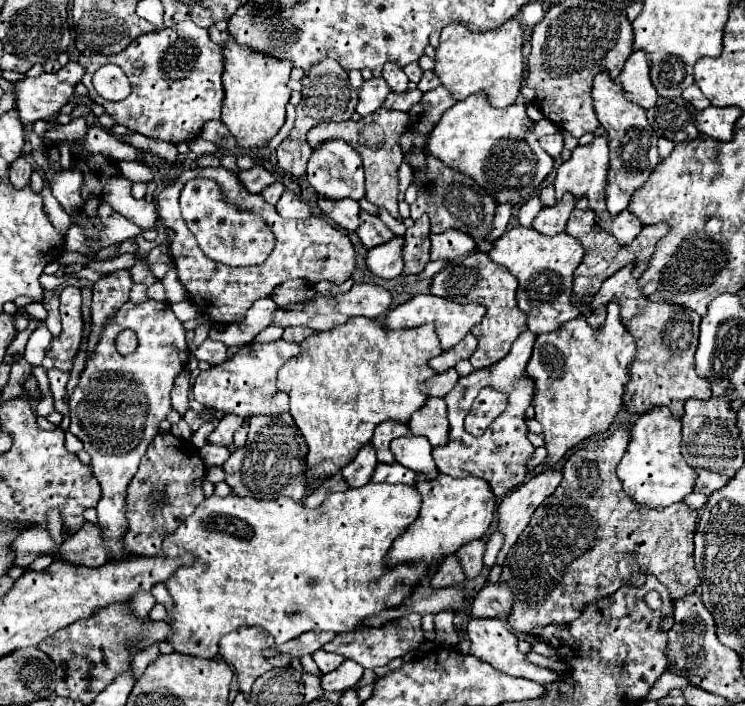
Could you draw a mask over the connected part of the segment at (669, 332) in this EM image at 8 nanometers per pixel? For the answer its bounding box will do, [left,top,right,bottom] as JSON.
[593,266,711,418]

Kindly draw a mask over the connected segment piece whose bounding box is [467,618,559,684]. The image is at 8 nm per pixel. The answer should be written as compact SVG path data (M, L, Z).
M471 618L469 620L469 626L467 626L467 634L469 634L469 640L471 640L471 654L481 658L483 662L491 664L493 668L509 674L509 676L521 676L521 678L529 678L533 682L539 682L539 684L547 684L547 682L555 682L559 676L549 670L549 668L541 668L541 666L535 666L531 662L525 660L525 656L519 652L517 648L517 642L519 638L507 628L505 620L501 618Z

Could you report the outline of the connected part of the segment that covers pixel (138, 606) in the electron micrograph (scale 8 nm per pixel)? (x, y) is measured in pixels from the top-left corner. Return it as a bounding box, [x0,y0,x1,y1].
[129,592,155,618]

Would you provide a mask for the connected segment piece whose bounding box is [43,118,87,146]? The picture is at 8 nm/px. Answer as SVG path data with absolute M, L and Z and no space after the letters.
M77 118L77 120L69 122L69 124L65 124L65 126L55 126L53 130L49 130L49 134L43 140L45 140L47 146L51 146L51 144L57 146L59 140L67 140L69 144L73 144L73 140L83 138L85 132L87 132L85 118Z

